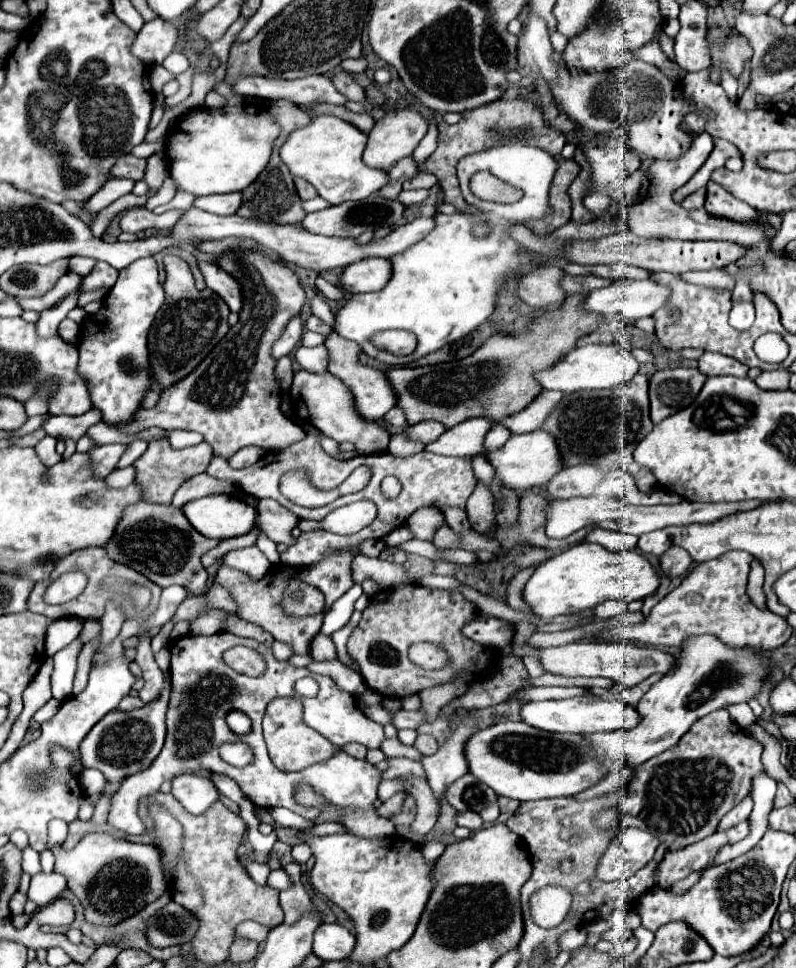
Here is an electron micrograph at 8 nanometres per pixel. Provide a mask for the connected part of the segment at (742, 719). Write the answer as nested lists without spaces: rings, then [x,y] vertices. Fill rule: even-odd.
[[[749,704],[729,706],[727,710],[729,710],[729,714],[731,714],[731,720],[733,720],[737,726],[741,726],[741,728],[747,728],[747,726],[751,726],[751,724],[755,722],[755,714],[751,712]]]

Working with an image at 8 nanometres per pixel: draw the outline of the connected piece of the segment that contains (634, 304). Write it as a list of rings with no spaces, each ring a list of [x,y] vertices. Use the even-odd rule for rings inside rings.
[[[617,280],[611,286],[591,290],[583,302],[583,312],[623,314],[625,318],[645,318],[665,304],[669,288],[653,280]]]

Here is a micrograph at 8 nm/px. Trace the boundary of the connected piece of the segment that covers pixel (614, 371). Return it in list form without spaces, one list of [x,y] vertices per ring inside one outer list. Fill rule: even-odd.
[[[589,344],[583,348],[573,348],[569,354],[565,354],[557,364],[551,368],[545,368],[535,376],[539,386],[543,390],[561,390],[561,392],[577,392],[577,390],[597,390],[597,388],[613,388],[619,384],[629,382],[637,373],[637,360],[631,354],[631,346],[615,346],[615,344]],[[601,374],[601,376],[593,376]]]

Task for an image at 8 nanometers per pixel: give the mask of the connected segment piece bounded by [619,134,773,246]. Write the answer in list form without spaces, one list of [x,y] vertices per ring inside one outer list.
[[[697,134],[693,140],[691,148],[681,156],[679,160],[669,160],[669,162],[653,162],[651,166],[645,168],[647,174],[647,184],[639,196],[639,200],[633,206],[627,206],[621,212],[621,224],[627,232],[633,236],[643,236],[643,238],[665,238],[665,236],[679,236],[683,240],[727,240],[727,242],[737,242],[741,246],[749,246],[755,242],[761,242],[763,238],[773,236],[773,230],[759,224],[739,224],[731,220],[723,220],[707,213],[704,208],[697,210],[686,210],[681,206],[675,206],[671,202],[671,194],[681,188],[685,182],[691,180],[691,176],[703,166],[707,156],[713,150],[713,136],[709,134]]]

